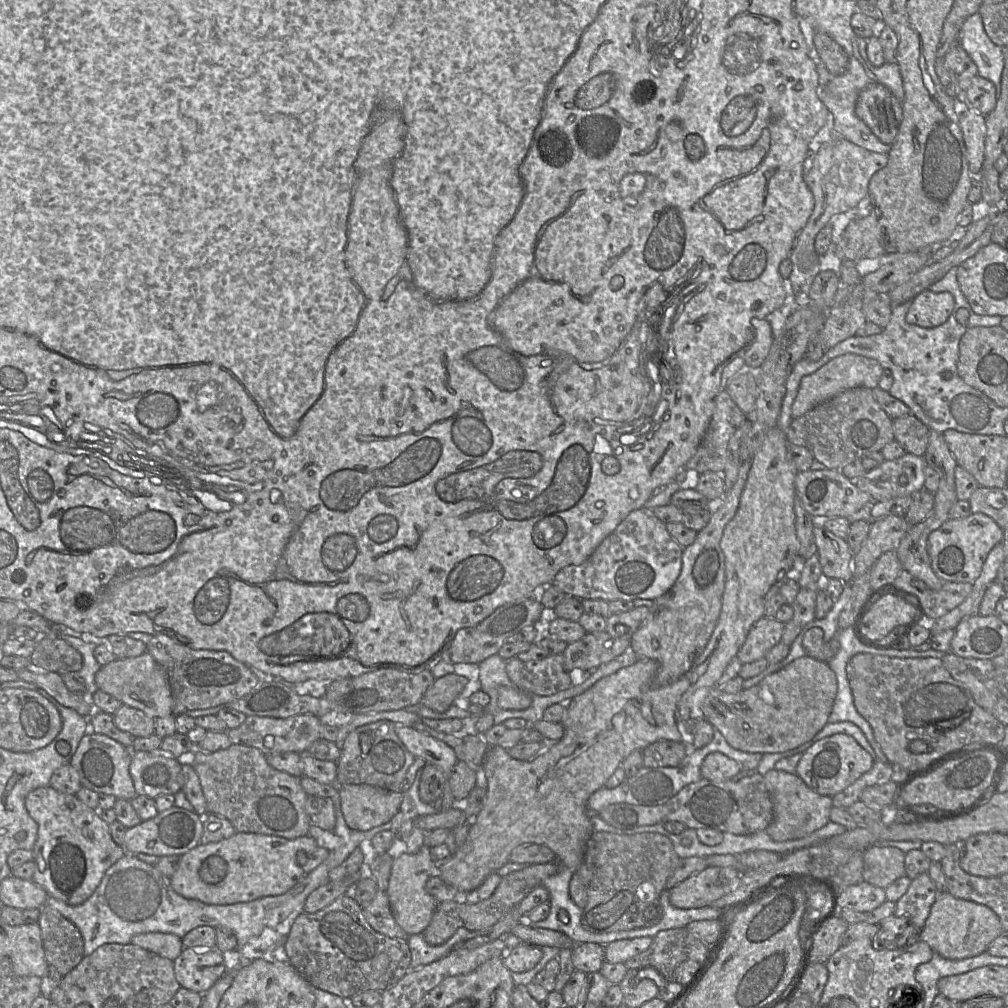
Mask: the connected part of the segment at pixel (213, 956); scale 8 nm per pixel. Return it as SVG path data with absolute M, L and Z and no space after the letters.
M184 948L174 959L174 972L181 987L205 994L227 972L226 956L211 948Z

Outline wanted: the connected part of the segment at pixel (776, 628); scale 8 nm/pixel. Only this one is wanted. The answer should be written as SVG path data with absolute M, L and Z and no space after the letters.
M762 617L749 630L736 658L741 664L751 663L762 658L782 639L784 624L774 618Z

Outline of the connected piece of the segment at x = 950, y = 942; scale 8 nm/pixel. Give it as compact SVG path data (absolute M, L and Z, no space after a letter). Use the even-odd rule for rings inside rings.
M943 893L938 894L931 906L919 939L940 956L958 960L986 952L988 945L1002 934L1000 919L990 908Z

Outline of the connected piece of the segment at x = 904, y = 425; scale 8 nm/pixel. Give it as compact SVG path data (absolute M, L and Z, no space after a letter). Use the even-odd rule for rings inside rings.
M913 415L893 419L894 440L906 453L923 456L928 444L930 429Z

